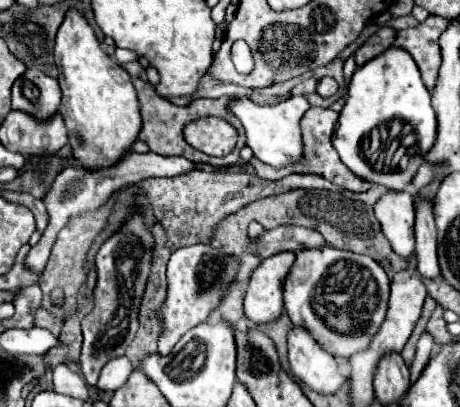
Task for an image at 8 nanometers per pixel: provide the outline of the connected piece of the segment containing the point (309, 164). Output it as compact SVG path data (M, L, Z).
M312 108L312 110L308 110L308 112L312 113L305 113L303 121L300 122L302 138L304 138L304 148L308 150L306 160L304 160L302 164L298 164L298 166L288 166L286 170L274 170L272 166L264 166L264 164L258 162L256 158L252 158L250 164L254 166L254 170L258 172L258 176L262 176L262 178L266 178L266 180L278 180L278 178L284 178L284 176L290 174L290 172L308 172L308 174L312 172L312 174L324 176L326 180L330 180L330 182L334 182L334 184L338 184L338 186L342 186L342 188L346 188L346 190L366 192L366 190L370 188L370 184L368 184L368 182L362 182L352 170L348 170L348 168L344 166L344 162L338 158L338 152L334 150L332 136L339 113L330 108Z

